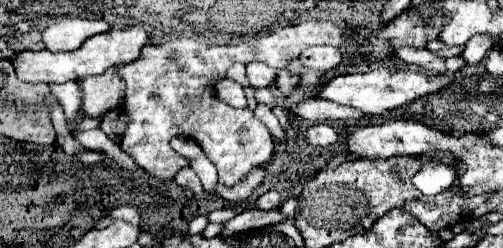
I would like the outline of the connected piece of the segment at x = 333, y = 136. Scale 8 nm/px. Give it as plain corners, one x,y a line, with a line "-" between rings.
320,123
320,125
314,125
308,129
306,133
306,139
312,143
312,145
320,145
320,147
330,147
338,141
338,131
326,123

